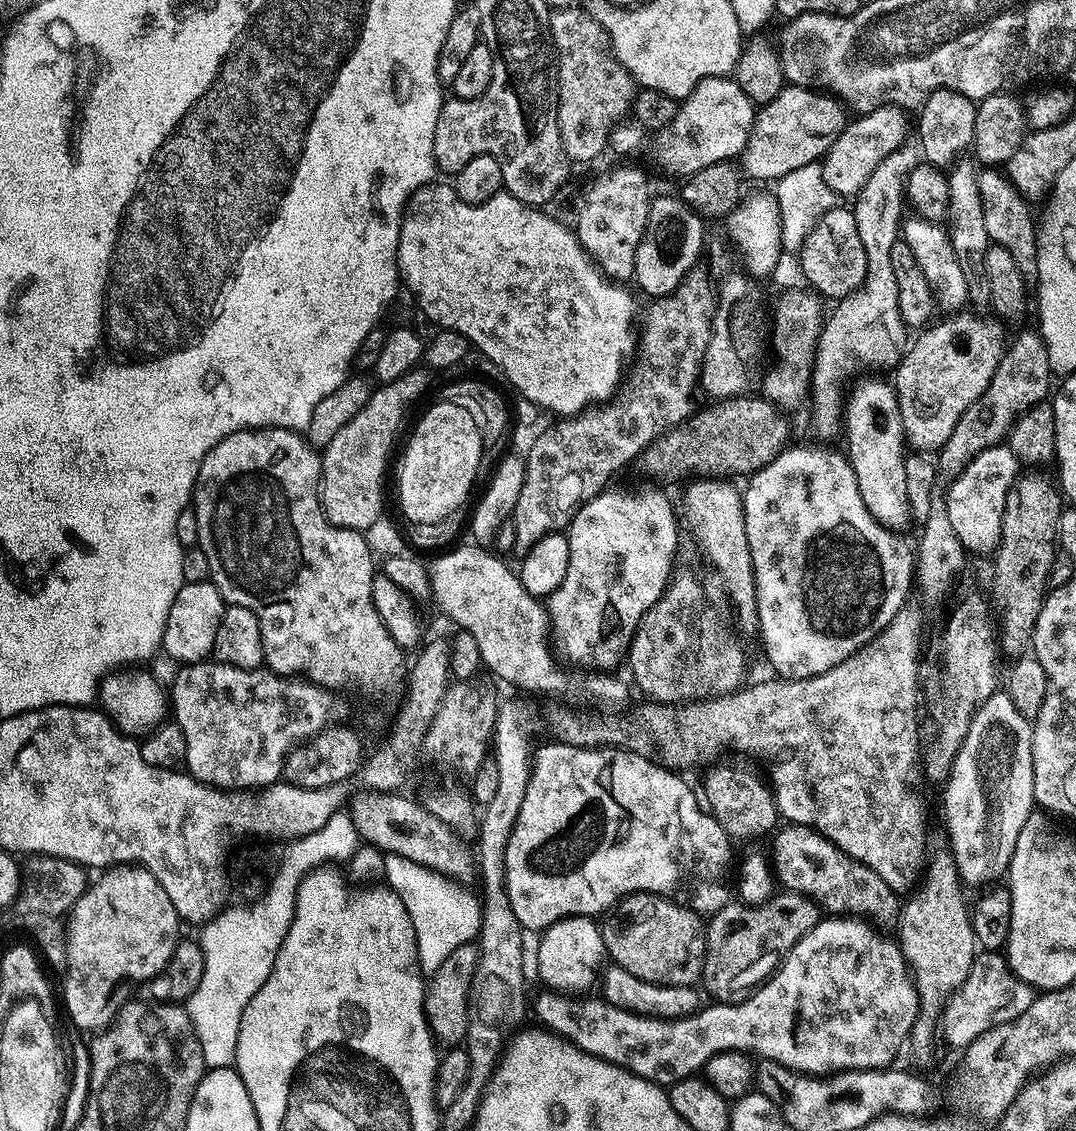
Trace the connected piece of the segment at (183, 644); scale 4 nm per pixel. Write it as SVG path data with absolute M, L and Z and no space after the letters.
M196 580L193 584L192 581L185 582L176 589L174 602L168 606L162 652L180 664L196 664L200 660L209 659L213 655L212 647L220 636L226 601L215 584L204 580Z

